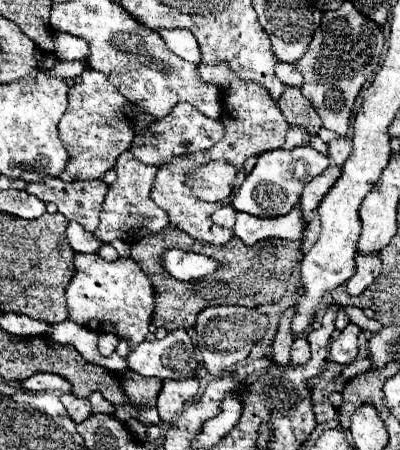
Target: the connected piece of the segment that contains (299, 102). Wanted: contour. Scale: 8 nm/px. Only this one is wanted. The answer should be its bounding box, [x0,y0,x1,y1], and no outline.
[279,86,321,134]

